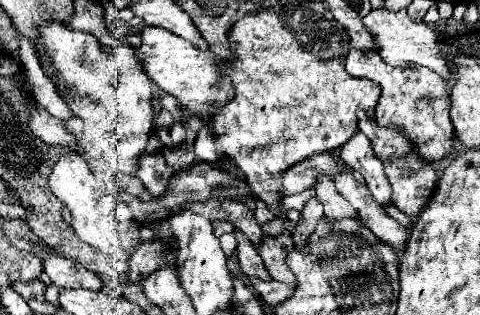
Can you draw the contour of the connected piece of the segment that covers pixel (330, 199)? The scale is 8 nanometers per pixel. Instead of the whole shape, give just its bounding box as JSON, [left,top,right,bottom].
[312,173,358,221]

